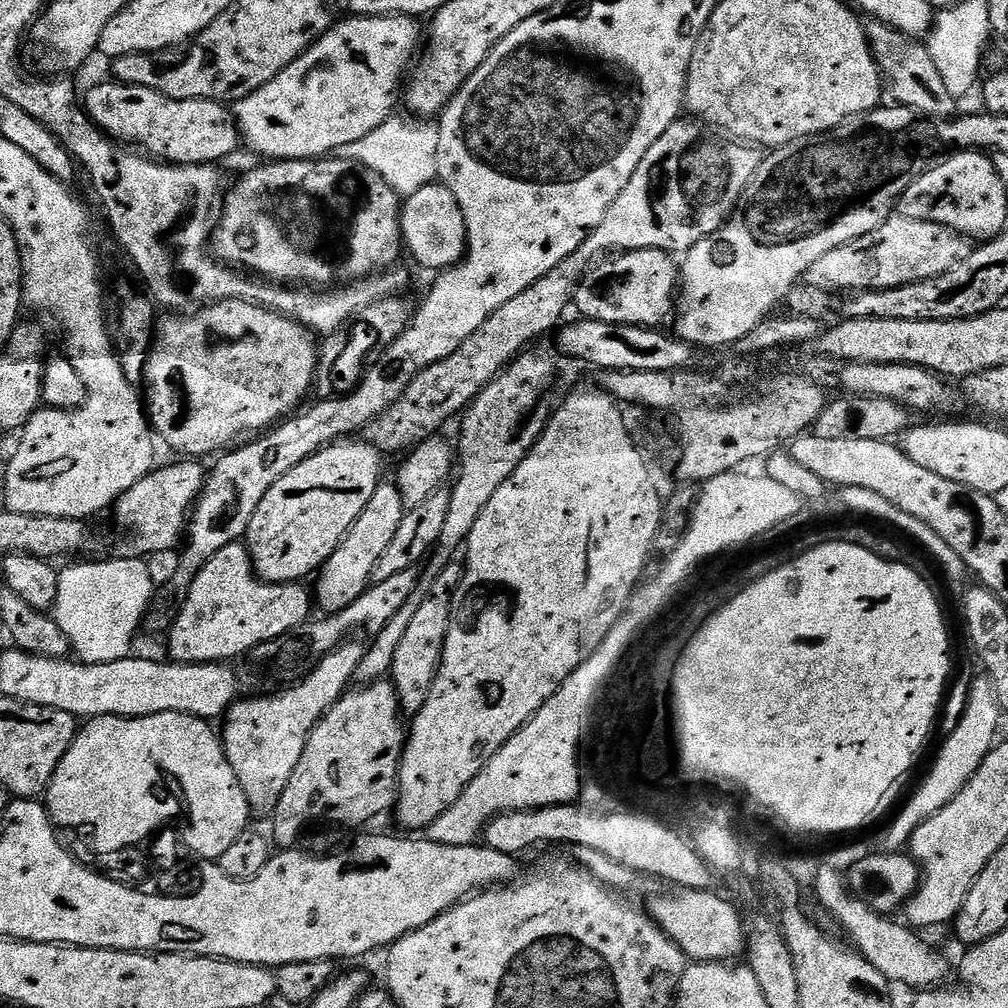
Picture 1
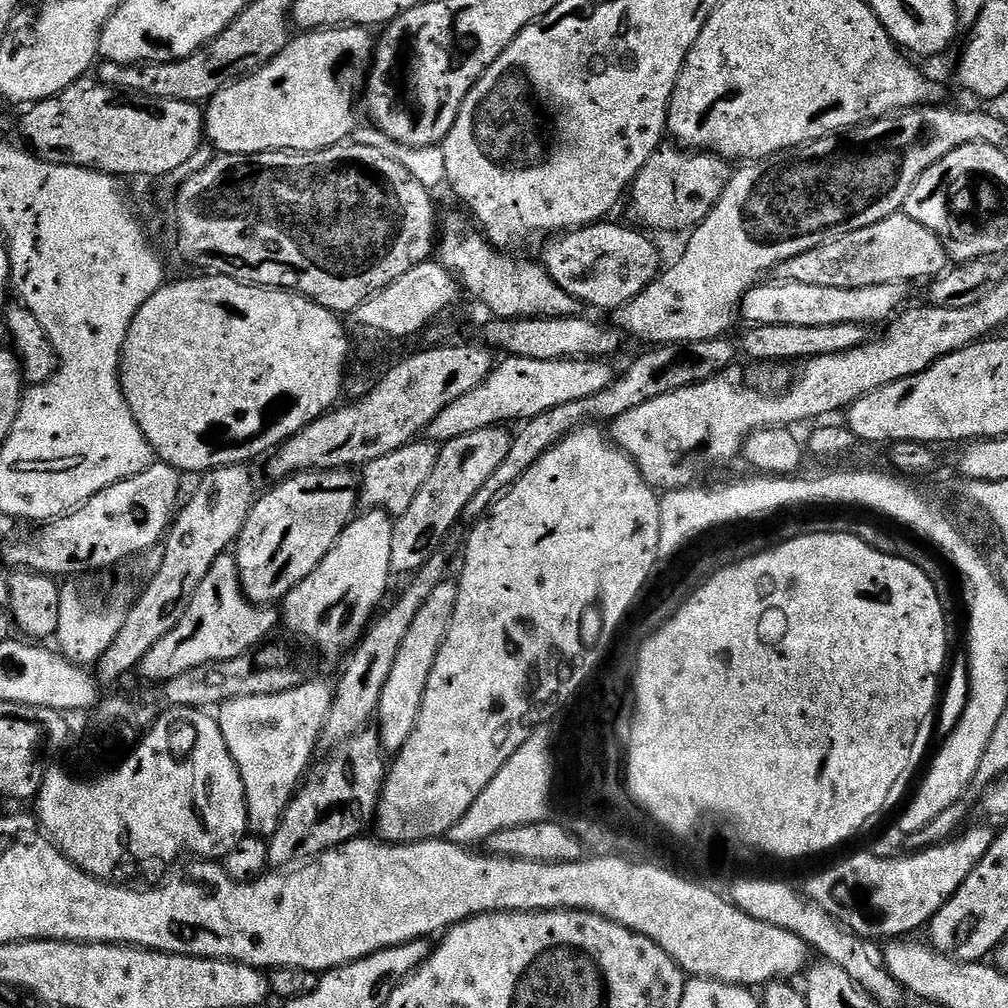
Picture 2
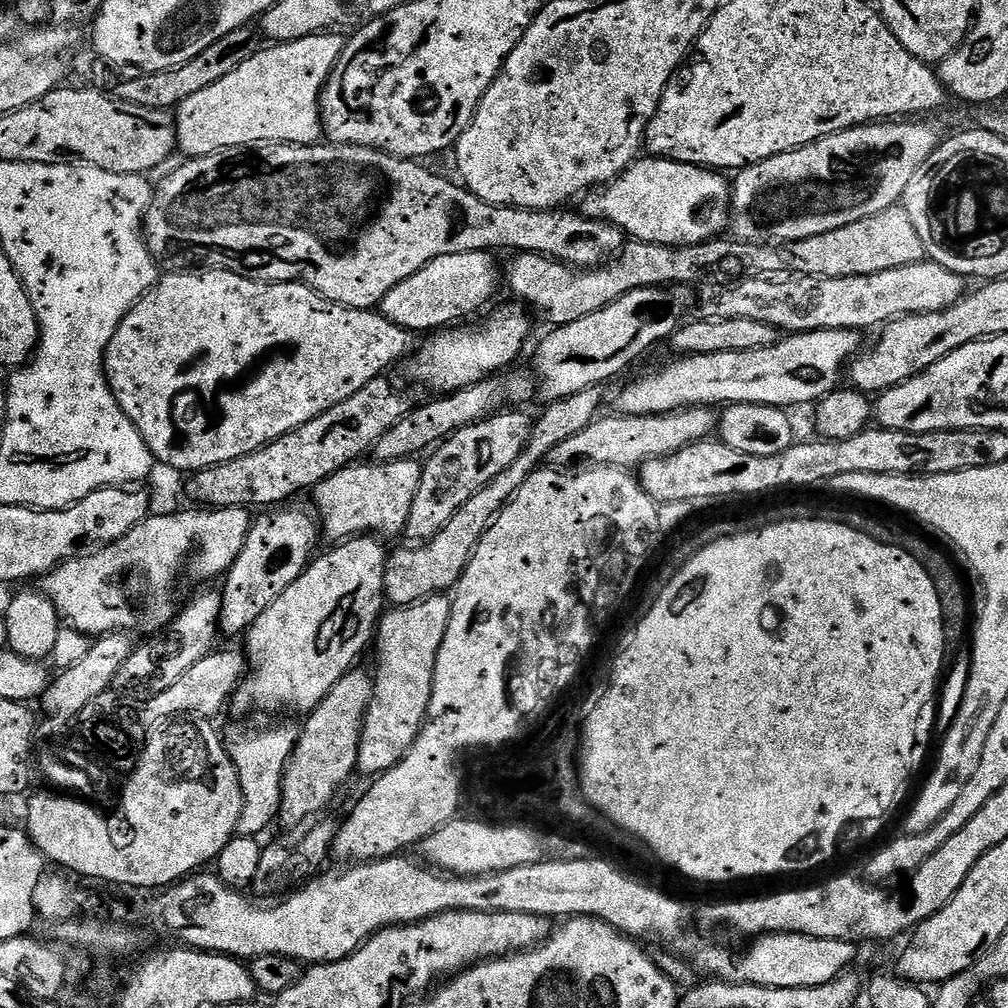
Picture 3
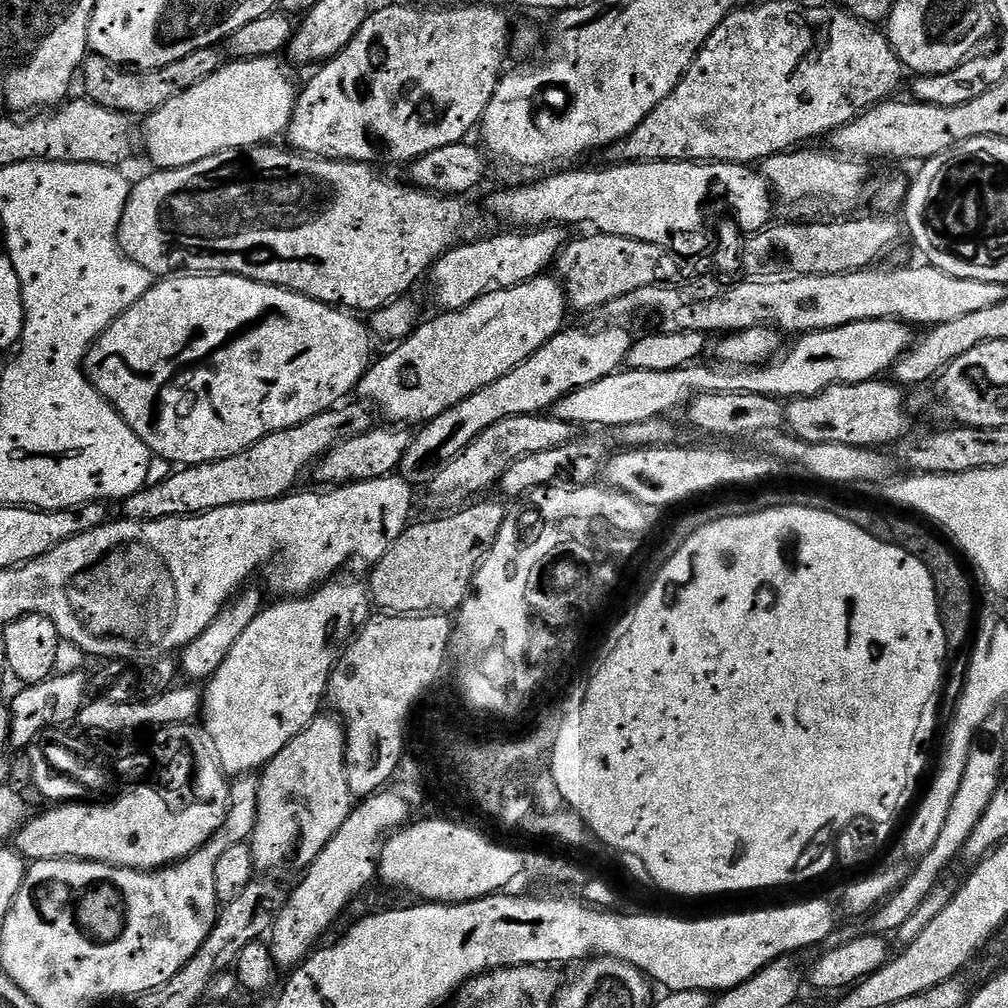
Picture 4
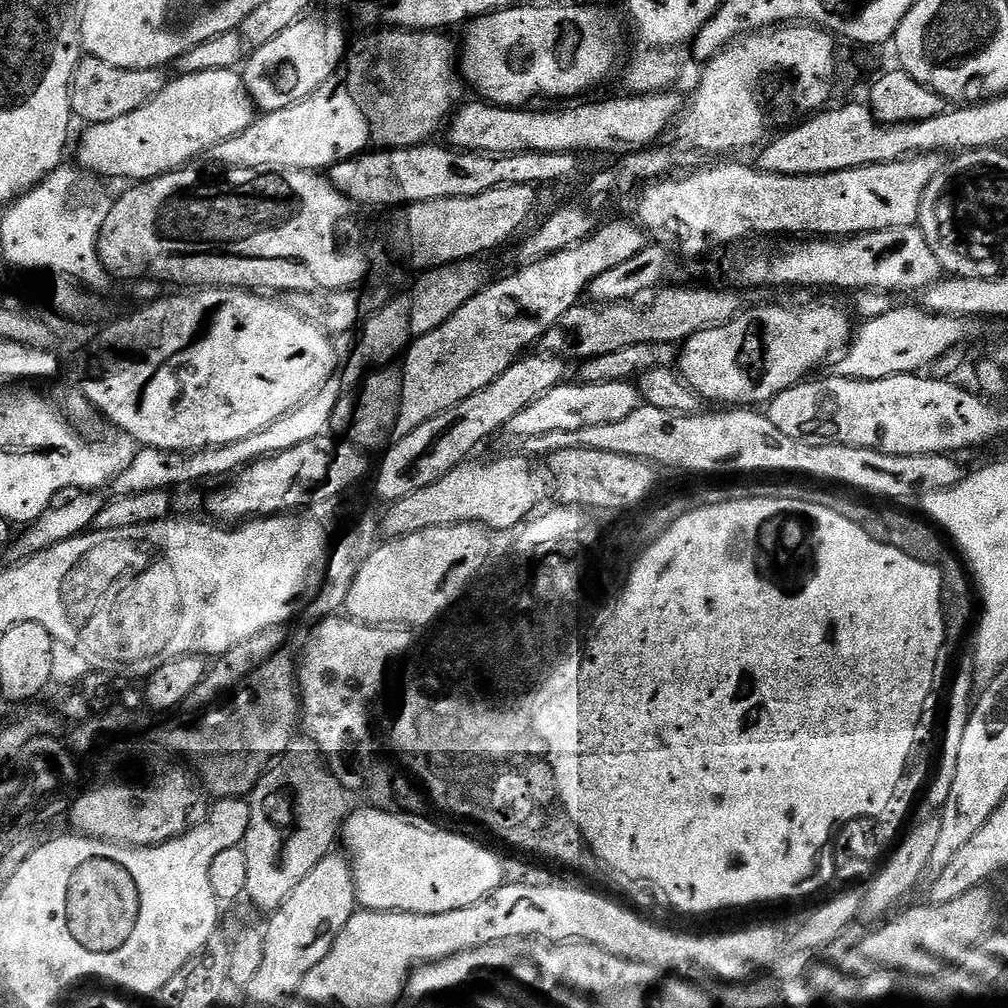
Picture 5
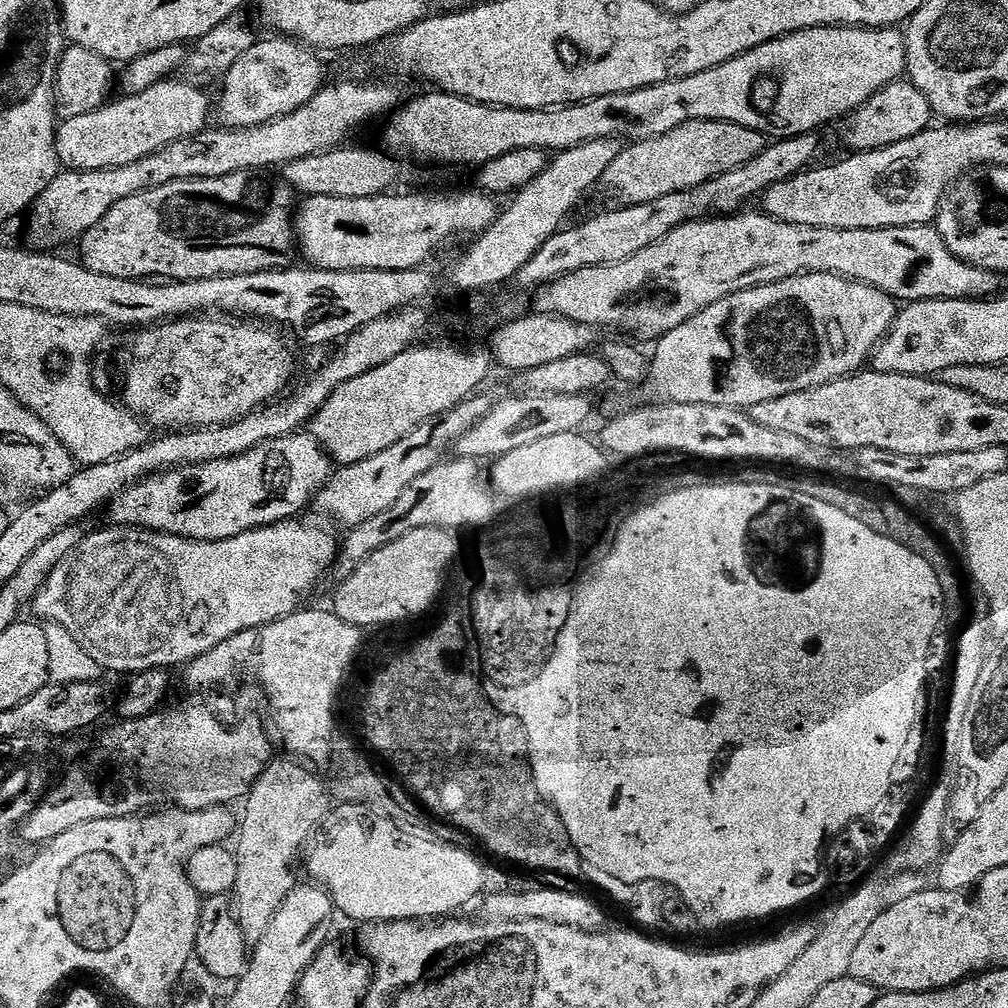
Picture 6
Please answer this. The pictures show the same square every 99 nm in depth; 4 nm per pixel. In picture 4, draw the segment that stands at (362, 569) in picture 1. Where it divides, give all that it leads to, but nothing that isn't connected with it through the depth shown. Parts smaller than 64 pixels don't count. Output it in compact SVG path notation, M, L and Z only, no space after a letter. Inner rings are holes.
M348 574L337 575L306 596L284 598L288 600L269 608L267 605L246 626L230 654L226 654L226 662L207 681L202 692L202 727L214 740L217 758L229 777L247 776L263 769L298 733L310 726L314 717L321 715L320 703L325 703L328 679L336 663L357 631L370 619L369 585L356 576L344 575Z

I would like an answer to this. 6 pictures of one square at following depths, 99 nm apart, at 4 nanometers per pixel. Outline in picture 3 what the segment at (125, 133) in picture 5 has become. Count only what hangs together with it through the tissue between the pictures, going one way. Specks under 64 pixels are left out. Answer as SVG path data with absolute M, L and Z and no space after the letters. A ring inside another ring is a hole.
M321 34L319 36L307 36L301 40L295 40L289 44L272 44L265 52L253 51L249 60L244 60L234 71L226 74L226 78L218 78L214 86L206 86L206 90L198 90L198 94L190 94L186 102L182 102L175 109L174 119L176 121L176 147L188 158L198 156L209 156L215 152L225 152L228 148L248 148L254 144L307 144L315 145L321 139L322 129L320 127L320 92L328 82L328 75L338 62L338 58L344 52L345 37L332 36L336 34Z

